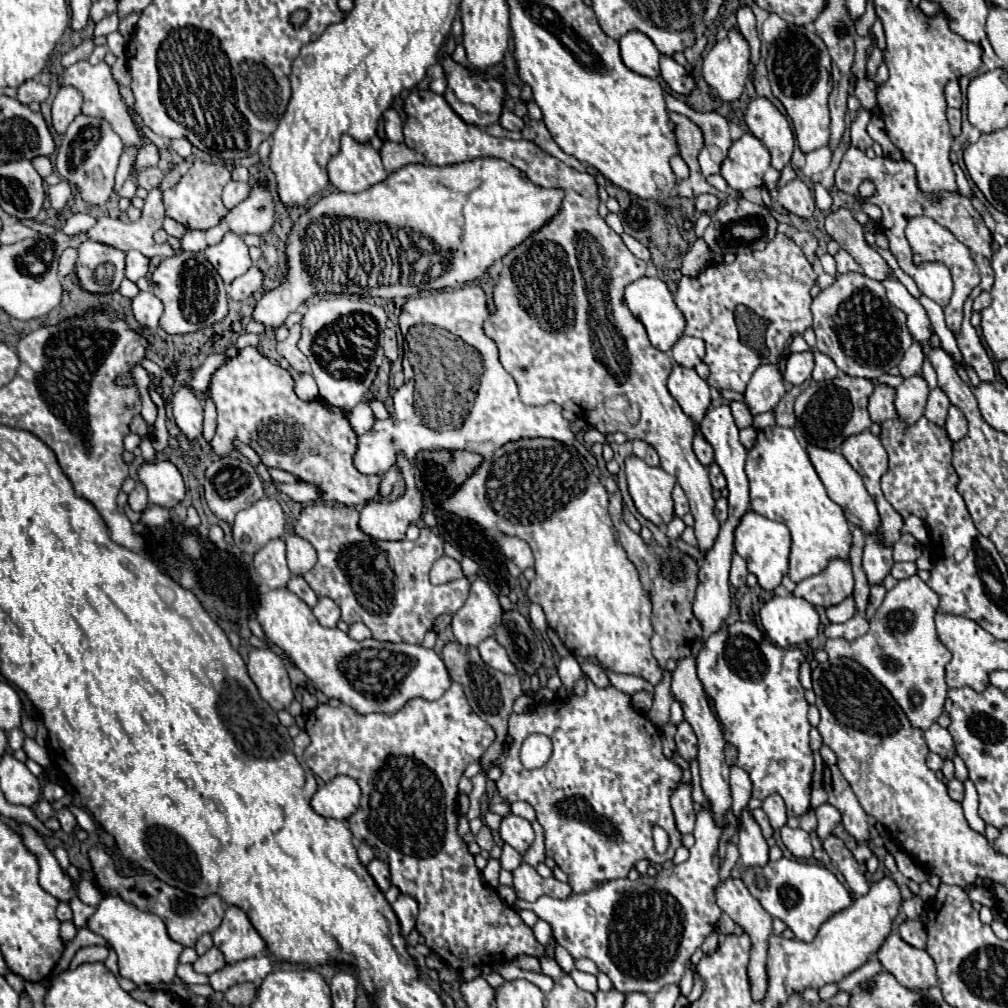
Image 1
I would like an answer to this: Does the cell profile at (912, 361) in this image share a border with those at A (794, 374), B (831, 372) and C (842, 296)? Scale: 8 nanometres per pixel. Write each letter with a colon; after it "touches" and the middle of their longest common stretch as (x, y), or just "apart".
A: apart
B: apart
C: touches (904, 353)

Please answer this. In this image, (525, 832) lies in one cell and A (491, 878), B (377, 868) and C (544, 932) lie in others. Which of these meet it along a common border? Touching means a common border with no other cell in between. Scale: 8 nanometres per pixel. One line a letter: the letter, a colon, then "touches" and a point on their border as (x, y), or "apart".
A: apart
B: apart
C: apart

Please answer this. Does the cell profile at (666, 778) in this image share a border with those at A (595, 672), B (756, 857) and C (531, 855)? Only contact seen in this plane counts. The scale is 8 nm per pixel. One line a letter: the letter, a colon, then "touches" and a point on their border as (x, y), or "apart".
A: touches (597, 685)
B: apart
C: touches (542, 836)

